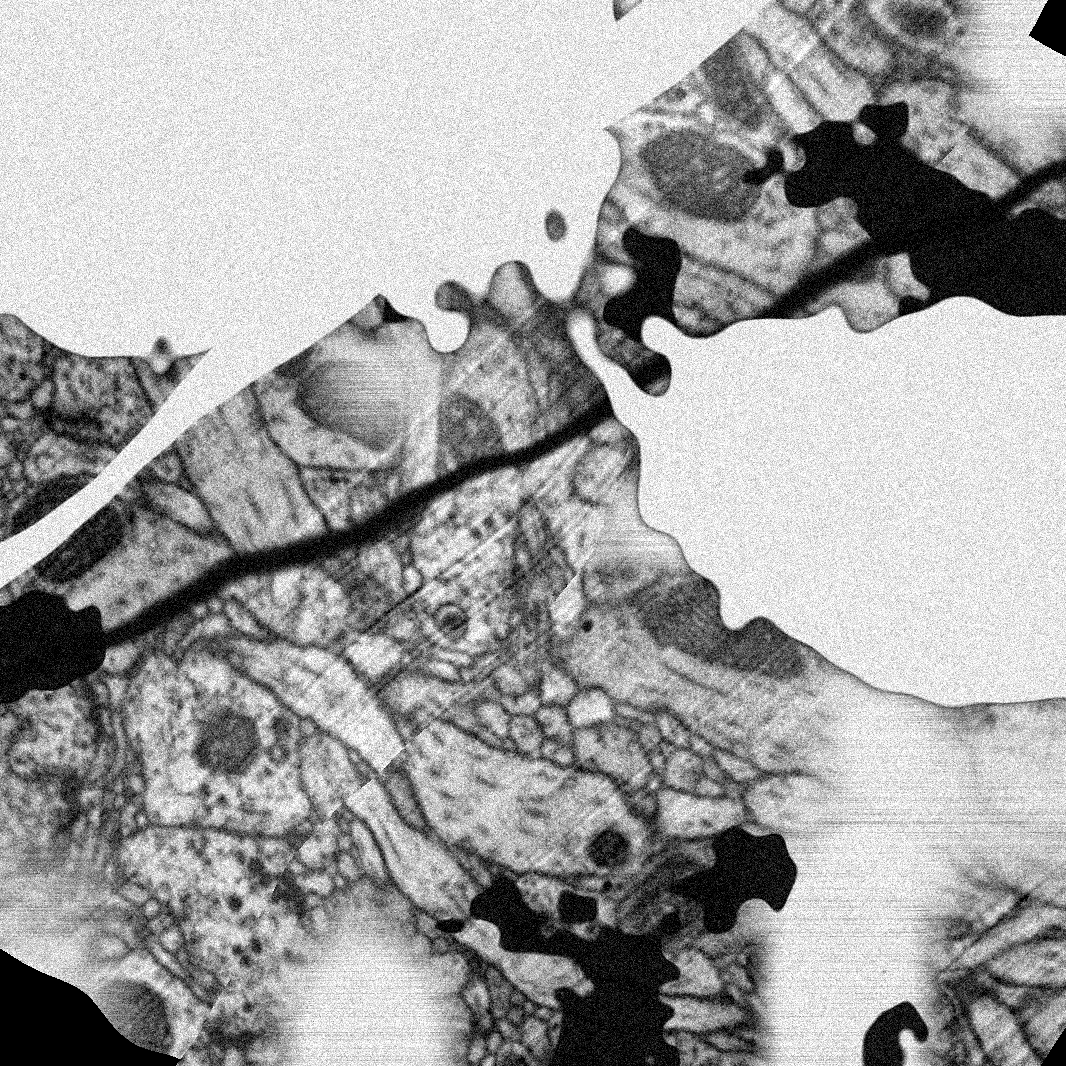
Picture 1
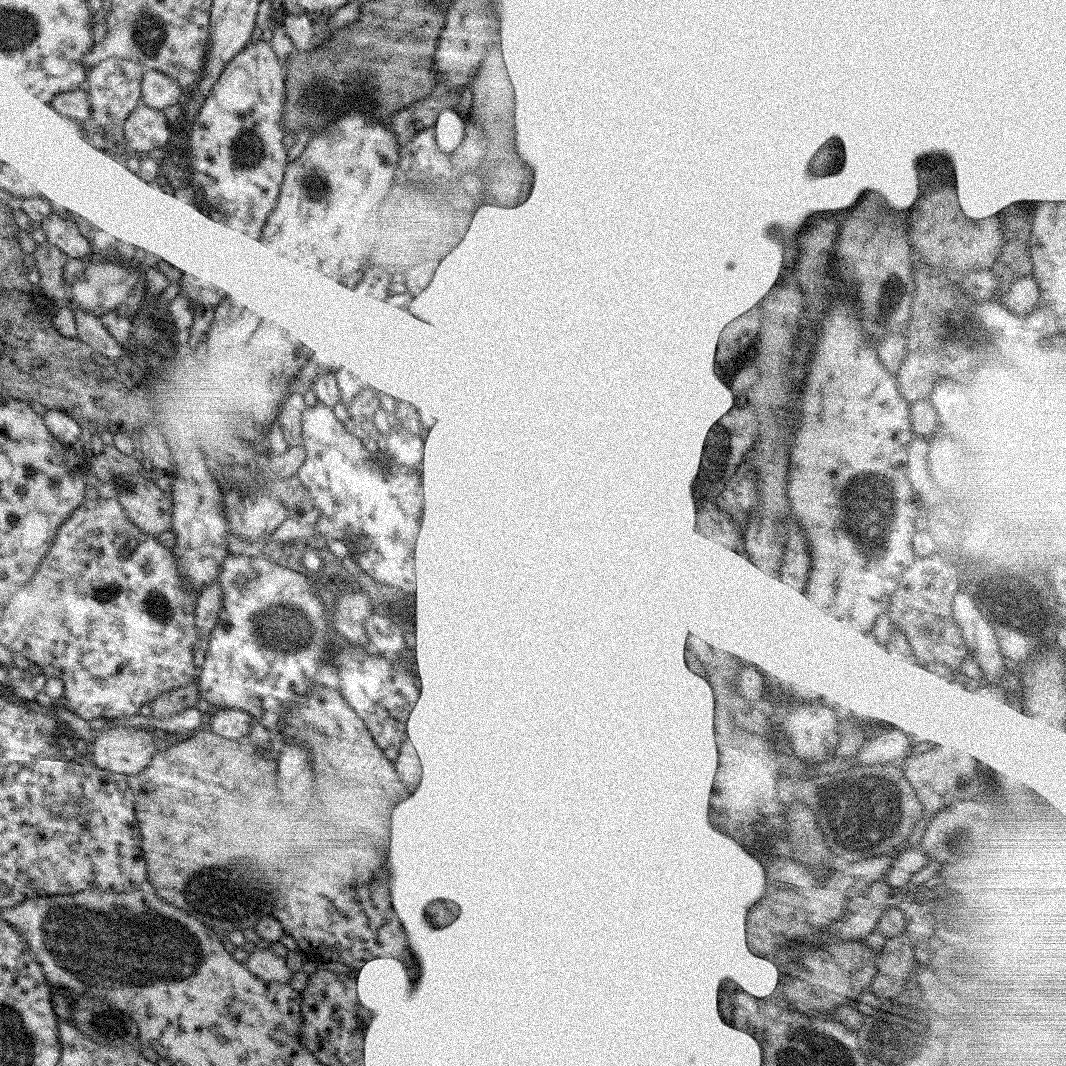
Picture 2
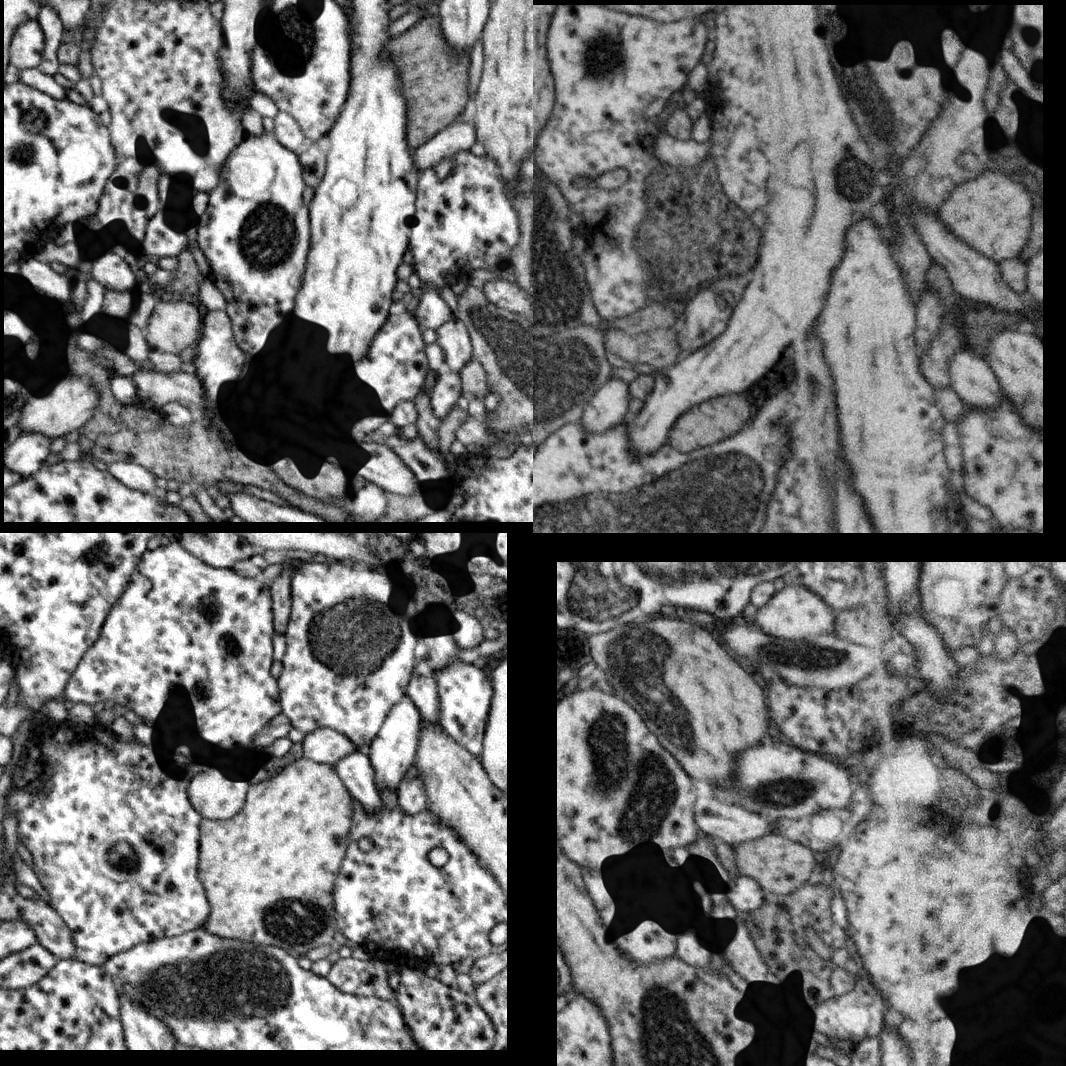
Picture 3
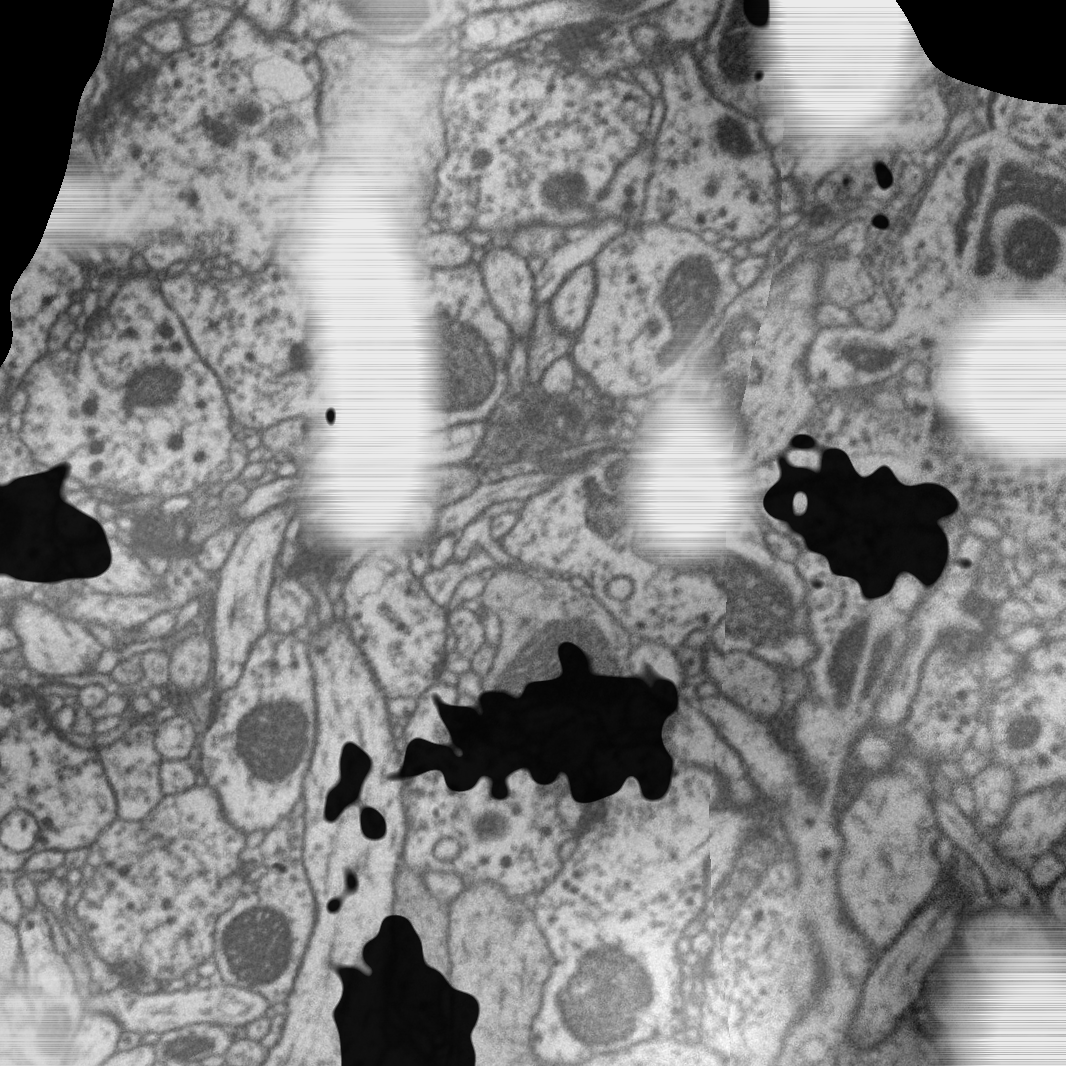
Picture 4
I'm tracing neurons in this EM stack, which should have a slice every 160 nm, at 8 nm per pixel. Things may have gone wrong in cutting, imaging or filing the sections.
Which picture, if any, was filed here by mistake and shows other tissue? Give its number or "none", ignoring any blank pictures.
none

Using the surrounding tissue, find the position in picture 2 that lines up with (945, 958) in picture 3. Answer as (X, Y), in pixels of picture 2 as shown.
(800, 954)

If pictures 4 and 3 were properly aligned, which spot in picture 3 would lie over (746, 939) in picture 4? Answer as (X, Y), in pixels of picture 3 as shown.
(736, 170)

